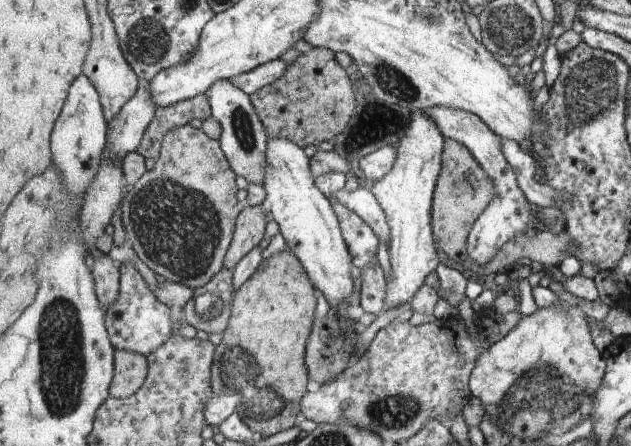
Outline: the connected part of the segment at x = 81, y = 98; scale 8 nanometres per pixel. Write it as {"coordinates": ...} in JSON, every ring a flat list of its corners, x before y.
{"coordinates":[[83,73,69,87,68,99,52,134,53,164,59,168,60,176,65,178,65,188,71,196,85,199,89,184,93,183,93,178,101,167,109,130,110,124,105,118,100,92,97,92,96,85]]}

